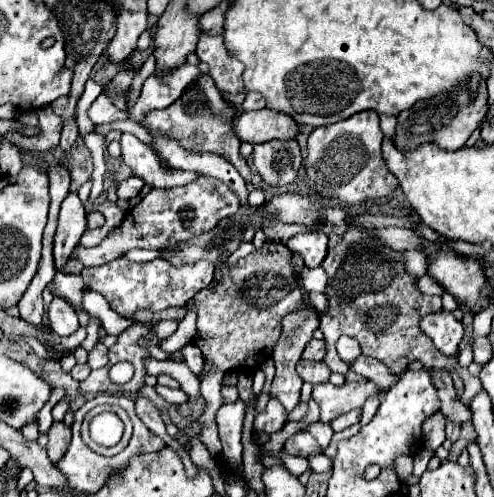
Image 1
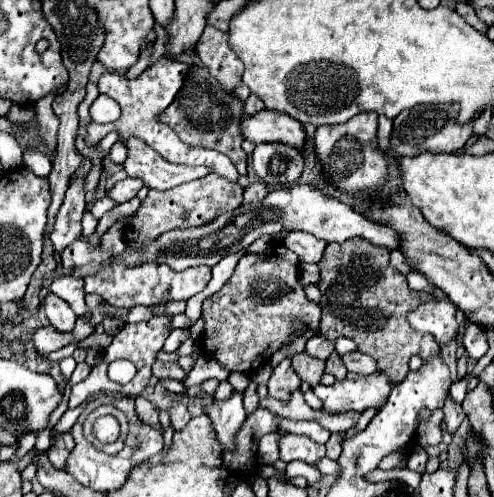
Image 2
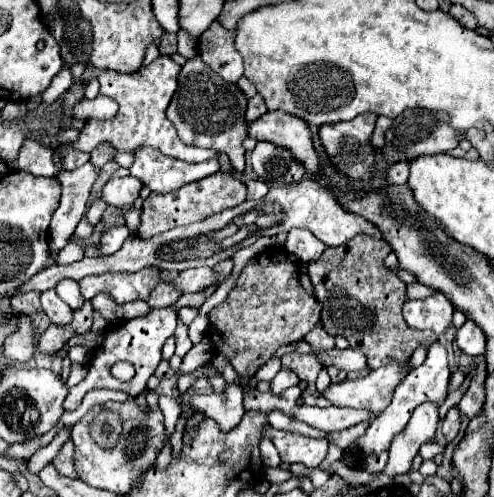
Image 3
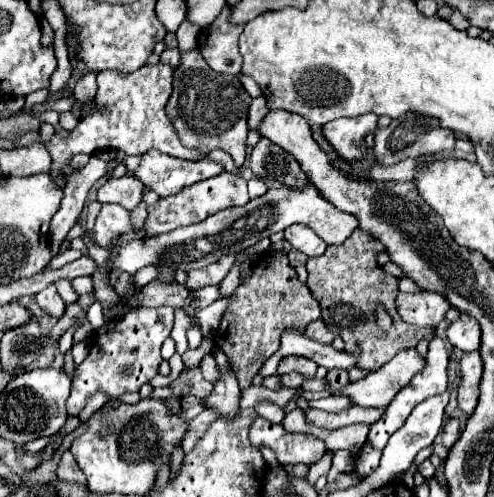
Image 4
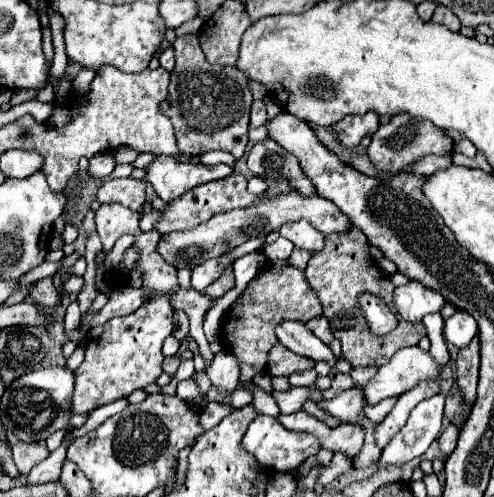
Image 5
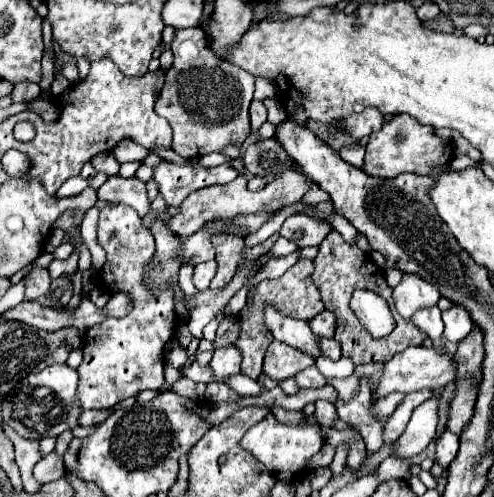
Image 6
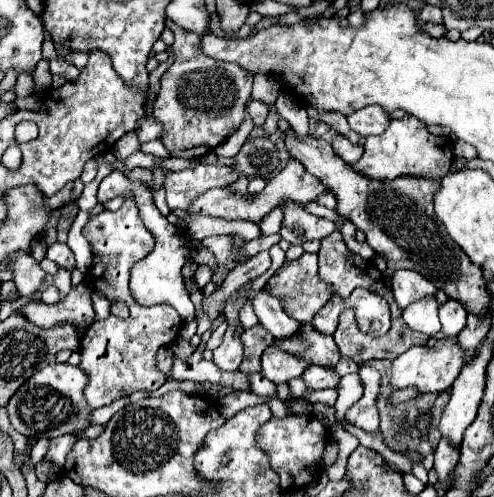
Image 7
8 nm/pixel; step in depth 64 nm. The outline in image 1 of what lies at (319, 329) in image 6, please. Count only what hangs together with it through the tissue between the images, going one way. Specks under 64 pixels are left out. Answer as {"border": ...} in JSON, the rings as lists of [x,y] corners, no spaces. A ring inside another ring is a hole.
{"border":[[[310,340],[302,352],[302,358],[306,360],[324,360],[326,356],[326,346],[324,346],[324,340]]]}

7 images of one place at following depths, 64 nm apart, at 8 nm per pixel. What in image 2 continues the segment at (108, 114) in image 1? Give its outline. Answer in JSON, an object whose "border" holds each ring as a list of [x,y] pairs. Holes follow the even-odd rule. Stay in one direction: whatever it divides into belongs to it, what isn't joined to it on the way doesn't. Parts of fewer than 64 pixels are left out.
{"border":[[[100,94],[90,106],[90,116],[94,122],[114,122],[120,116],[120,106],[110,96]]]}

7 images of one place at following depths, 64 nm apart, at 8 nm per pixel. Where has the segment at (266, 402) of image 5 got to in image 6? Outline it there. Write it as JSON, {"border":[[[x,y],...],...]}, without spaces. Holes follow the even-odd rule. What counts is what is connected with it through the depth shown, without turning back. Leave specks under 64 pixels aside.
{"border":[[[234,374],[230,378],[224,378],[224,384],[228,384],[240,396],[258,396],[258,394],[262,394],[262,388],[252,378],[248,378],[244,374]]]}

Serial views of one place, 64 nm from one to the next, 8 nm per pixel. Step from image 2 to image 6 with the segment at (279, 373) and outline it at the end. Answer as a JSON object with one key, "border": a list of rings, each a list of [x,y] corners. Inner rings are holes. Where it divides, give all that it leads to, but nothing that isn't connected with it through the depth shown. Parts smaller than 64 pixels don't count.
{"border":[[[310,366],[310,368],[302,370],[294,378],[296,378],[296,382],[298,382],[300,388],[322,388],[322,386],[328,384],[328,378],[316,366]]]}

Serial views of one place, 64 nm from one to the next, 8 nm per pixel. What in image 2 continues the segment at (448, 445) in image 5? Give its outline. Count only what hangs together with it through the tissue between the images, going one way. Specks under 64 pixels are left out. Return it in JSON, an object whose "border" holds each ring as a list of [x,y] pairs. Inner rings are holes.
{"border":[[[446,398],[446,404],[444,404],[444,424],[446,424],[446,432],[448,434],[454,434],[458,430],[458,426],[462,424],[464,420],[464,412],[462,412],[462,406],[452,402],[450,398]]]}

